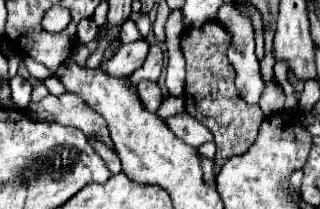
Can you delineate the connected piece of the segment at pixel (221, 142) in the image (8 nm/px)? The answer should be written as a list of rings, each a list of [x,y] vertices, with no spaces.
[[[209,20],[205,22],[201,28],[187,28],[183,38],[181,38],[181,50],[183,56],[187,60],[187,84],[185,84],[185,110],[197,118],[203,126],[207,126],[213,134],[213,142],[217,146],[217,154],[215,154],[215,172],[221,170],[221,166],[237,154],[243,154],[251,148],[251,144],[257,140],[259,136],[259,126],[265,120],[263,112],[259,106],[247,106],[243,102],[243,98],[239,98],[237,90],[235,90],[235,70],[227,58],[227,48],[231,46],[231,34],[217,22],[217,20]]]

